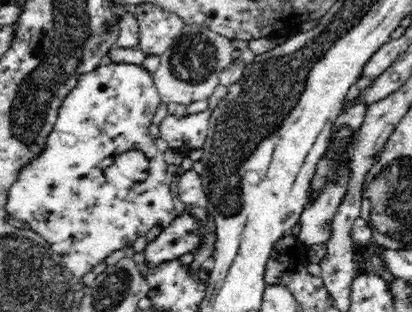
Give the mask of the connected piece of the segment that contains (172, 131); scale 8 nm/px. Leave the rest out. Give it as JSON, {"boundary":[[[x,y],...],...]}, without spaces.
{"boundary":[[[221,84],[217,86],[210,97],[209,108],[205,112],[197,112],[176,118],[165,116],[159,126],[160,138],[165,140],[170,148],[175,148],[184,158],[196,149],[203,148],[207,140],[208,126],[214,108],[227,96],[228,88]]]}

